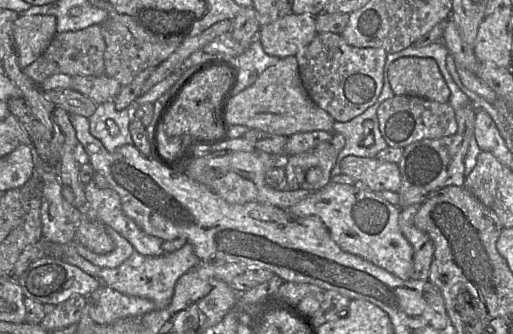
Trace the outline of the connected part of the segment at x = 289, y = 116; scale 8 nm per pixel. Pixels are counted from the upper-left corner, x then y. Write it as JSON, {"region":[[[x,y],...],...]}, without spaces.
{"region":[[[296,56],[280,58],[275,65],[262,72],[253,85],[236,93],[228,103],[226,119],[230,125],[243,125],[287,137],[299,132],[333,132],[335,122],[307,93]]]}

